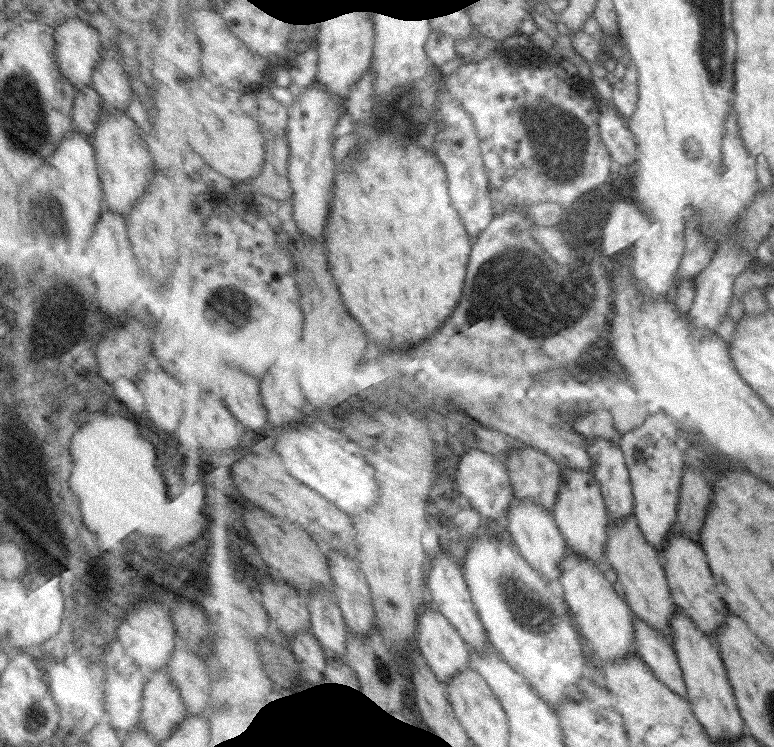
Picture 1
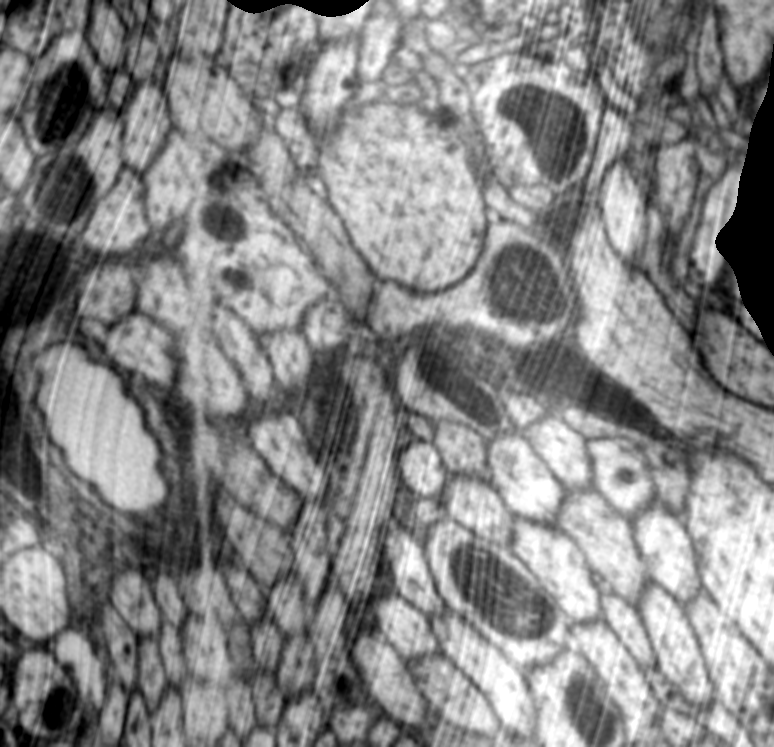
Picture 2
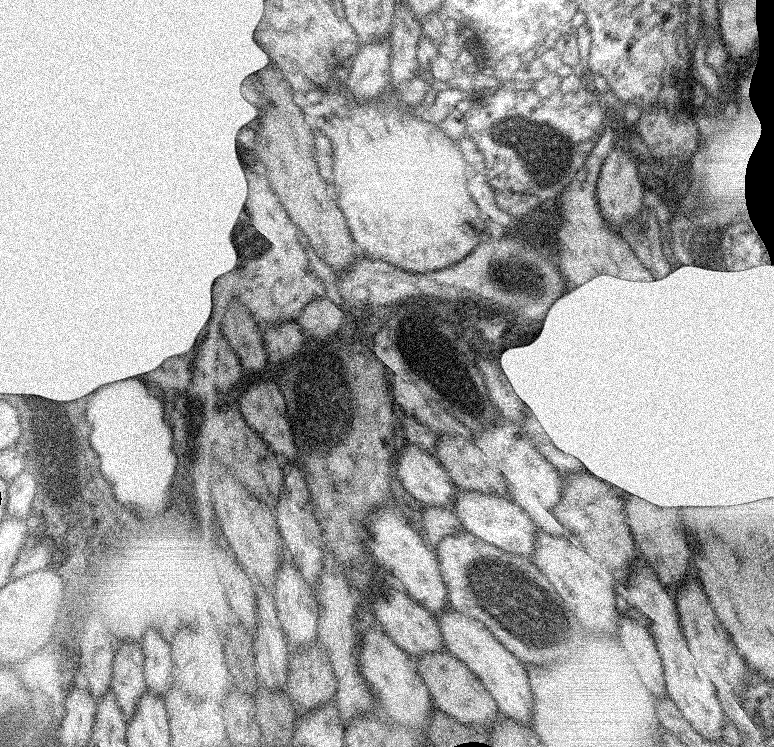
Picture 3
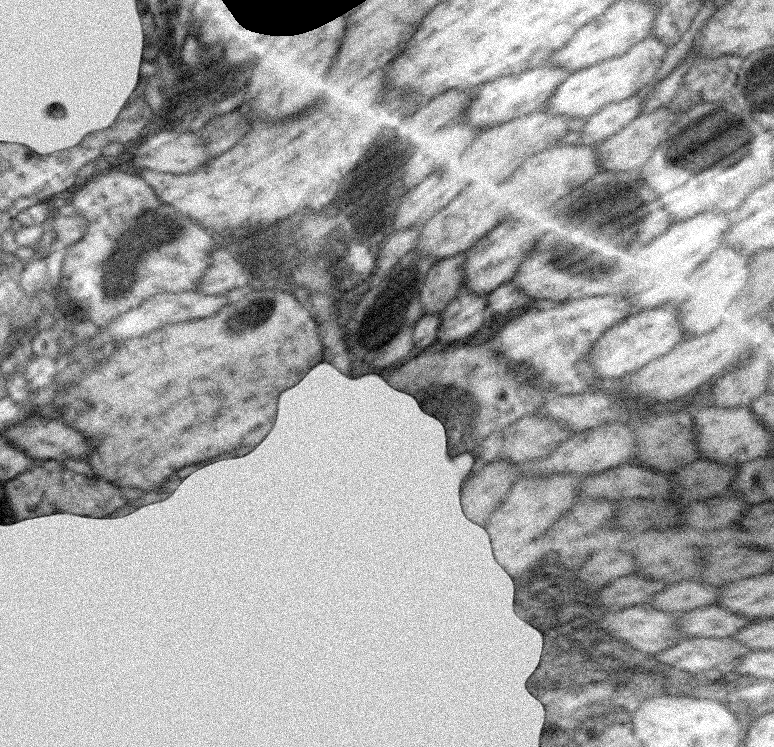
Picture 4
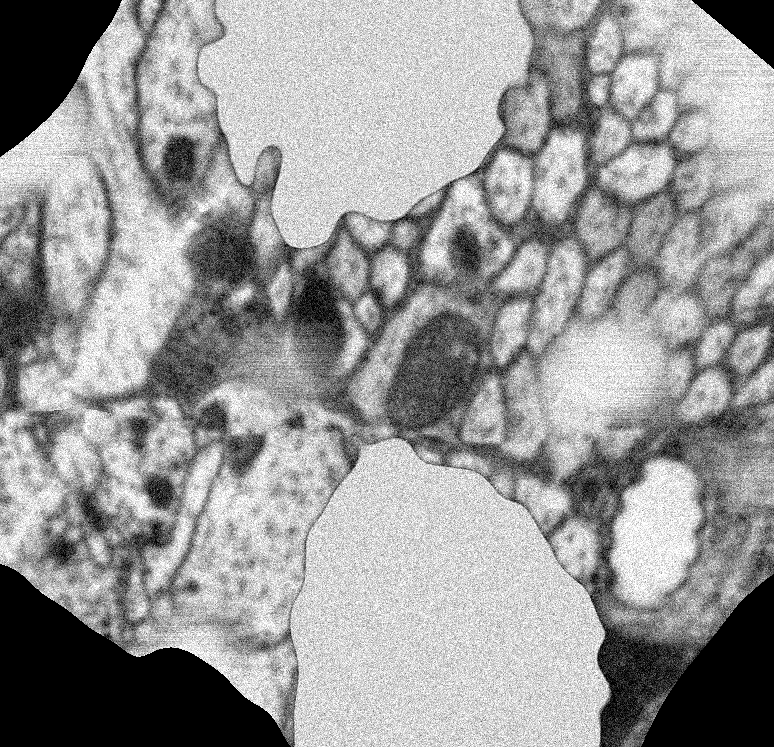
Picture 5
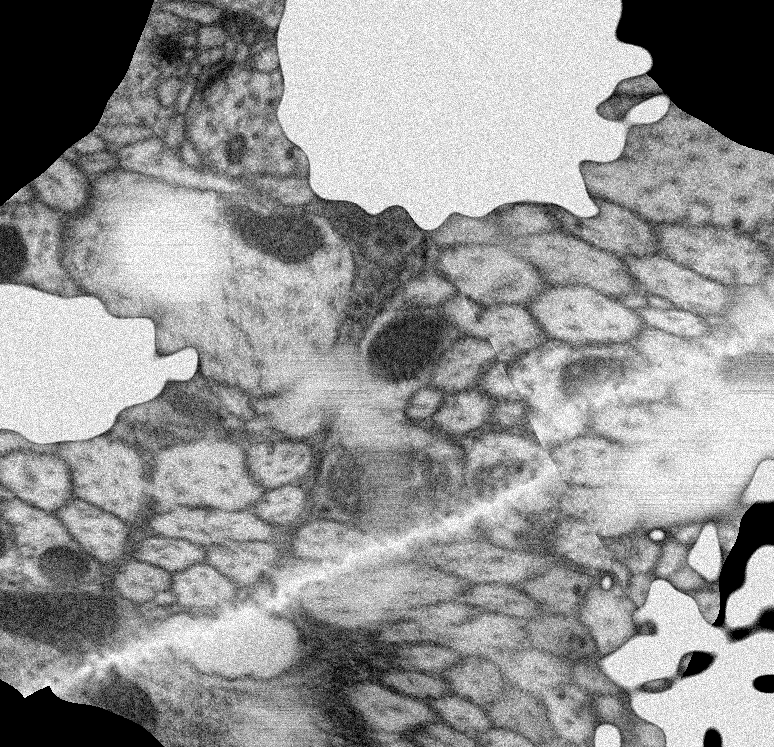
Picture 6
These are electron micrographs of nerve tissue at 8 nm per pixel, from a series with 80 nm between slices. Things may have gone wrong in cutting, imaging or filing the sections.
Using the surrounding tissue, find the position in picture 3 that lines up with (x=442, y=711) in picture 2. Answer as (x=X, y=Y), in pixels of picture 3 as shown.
(x=452, y=716)

